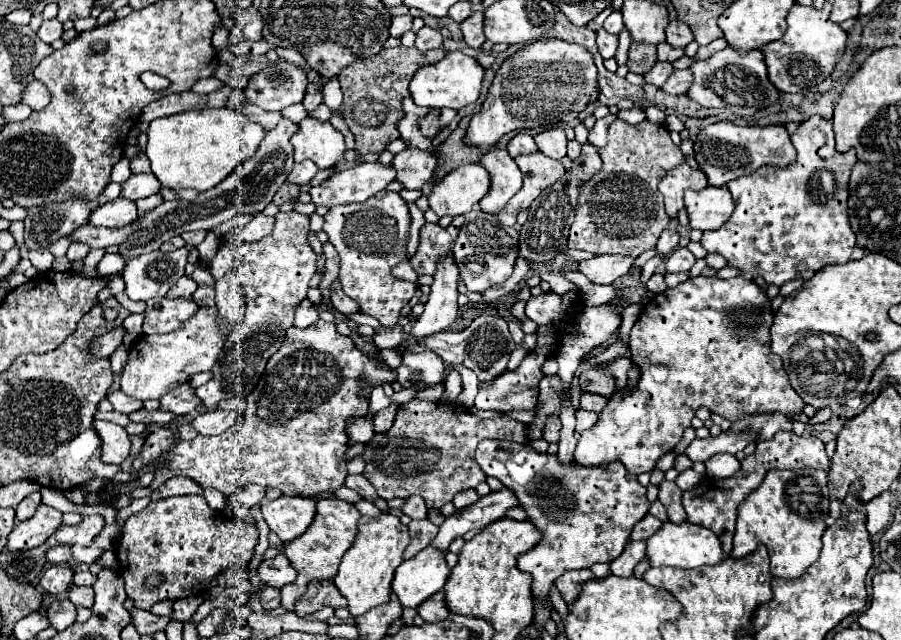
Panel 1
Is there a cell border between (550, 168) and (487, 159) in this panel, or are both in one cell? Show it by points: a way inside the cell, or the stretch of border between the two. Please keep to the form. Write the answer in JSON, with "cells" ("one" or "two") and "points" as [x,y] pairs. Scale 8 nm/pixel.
{"cells":"two","points":[[496,215],[499,214],[499,211],[508,203],[508,200],[514,197],[522,187],[522,173],[514,158]]}

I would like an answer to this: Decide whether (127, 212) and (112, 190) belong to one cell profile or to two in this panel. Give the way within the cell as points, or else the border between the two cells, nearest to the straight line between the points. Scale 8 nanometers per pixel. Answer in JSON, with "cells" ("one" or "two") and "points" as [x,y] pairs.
{"cells":"two","points":[[93,207],[105,205],[105,203],[109,203],[109,201],[113,201],[113,199],[116,199],[120,196]]}

